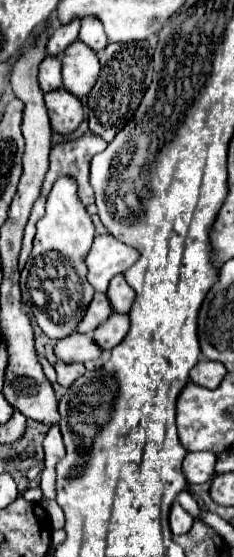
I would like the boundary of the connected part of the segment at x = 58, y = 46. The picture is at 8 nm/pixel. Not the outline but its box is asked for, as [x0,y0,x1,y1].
[47,18,79,56]

